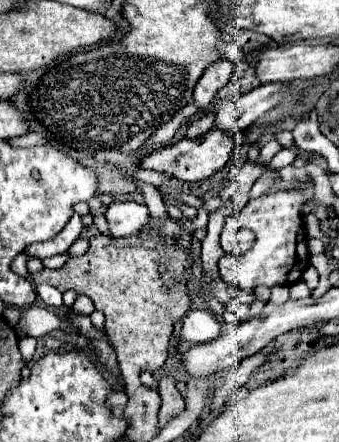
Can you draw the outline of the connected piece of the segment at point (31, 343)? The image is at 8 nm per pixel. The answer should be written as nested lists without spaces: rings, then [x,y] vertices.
[[[24,337],[20,339],[20,353],[24,357],[24,361],[32,361],[32,355],[34,355],[34,349],[36,349],[36,339],[34,337]]]

